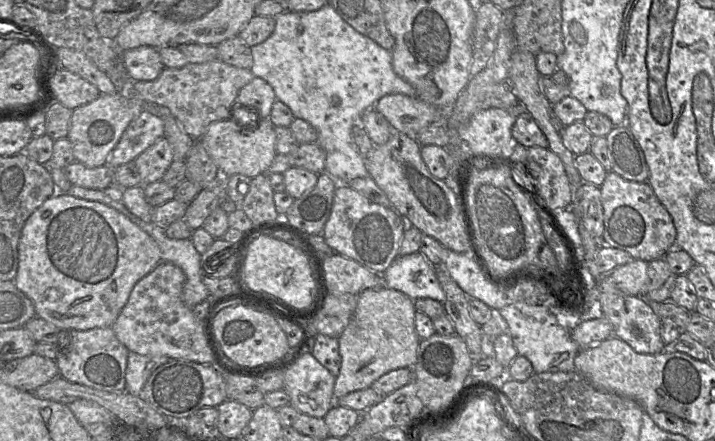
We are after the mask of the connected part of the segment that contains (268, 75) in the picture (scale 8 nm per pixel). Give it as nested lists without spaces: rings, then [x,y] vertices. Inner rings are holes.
[[[330,3],[316,11],[286,11],[275,17],[275,29],[262,43],[251,47],[255,77],[267,81],[273,88],[276,99],[286,104],[295,118],[310,123],[318,133],[317,144],[326,154],[325,173],[338,184],[349,184],[355,178],[370,176],[365,158],[359,153],[352,138],[353,128],[367,110],[385,95],[403,94],[416,96],[415,89],[392,68],[392,55],[375,41],[356,31],[345,22]],[[332,97],[340,99],[338,105],[332,104]]]

